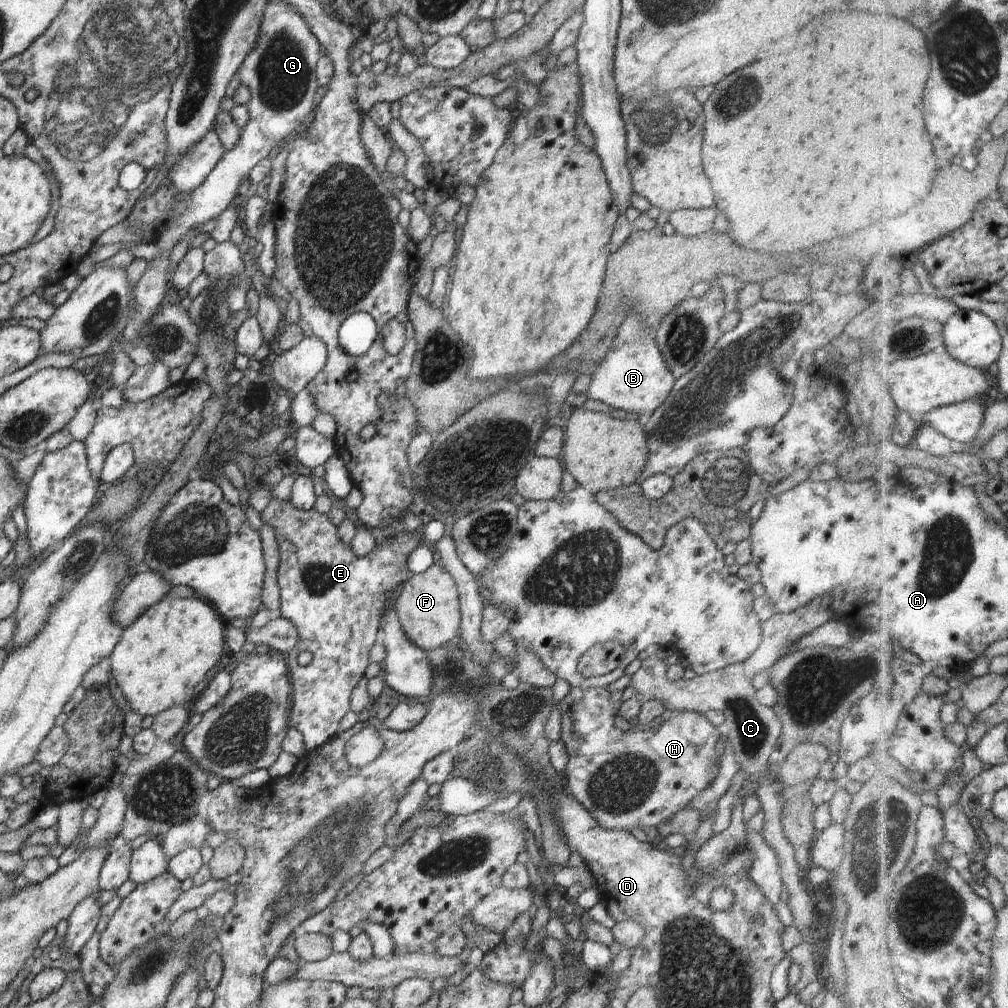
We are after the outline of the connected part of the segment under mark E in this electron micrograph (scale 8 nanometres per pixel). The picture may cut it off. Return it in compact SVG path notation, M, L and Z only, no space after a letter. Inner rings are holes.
M274 497L259 515L264 524L274 528L280 553L277 568L280 607L276 614L292 622L299 634L295 649L288 653L286 659L292 687L289 726L302 733L304 744L311 751L336 736L339 722L351 710L352 689L365 676L365 670L371 663L370 649L379 641L383 606L388 600L396 600L401 584L411 576L406 559L412 549L416 545L428 544L422 534L426 519L423 518L424 523L419 530L409 533L400 528L394 539L384 540L365 557L357 557L351 545L344 544L337 537L337 526L330 522L328 515L320 514L315 508L303 511L290 501ZM300 652L312 654L312 660L306 666L300 666L297 661Z

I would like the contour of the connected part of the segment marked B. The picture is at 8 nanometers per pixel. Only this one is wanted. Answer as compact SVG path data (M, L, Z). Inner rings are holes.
M633 311L620 325L613 348L594 370L587 396L605 402L616 410L650 416L672 392L674 375L664 364L660 349L656 346L654 333L644 334L643 320Z

